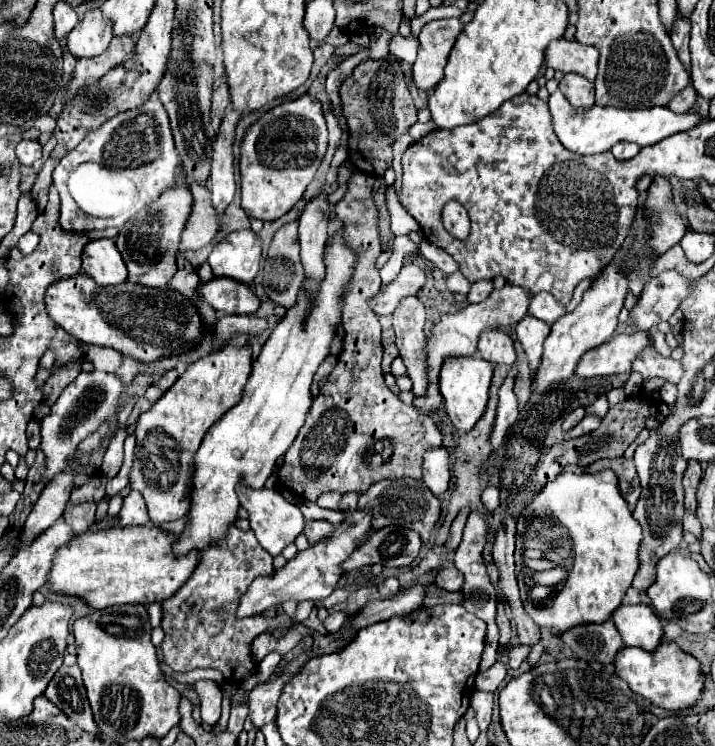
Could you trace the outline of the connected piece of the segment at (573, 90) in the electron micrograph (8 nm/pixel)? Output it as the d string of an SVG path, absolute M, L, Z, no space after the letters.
M568 73L560 81L560 91L574 107L592 107L594 105L594 83L578 73Z

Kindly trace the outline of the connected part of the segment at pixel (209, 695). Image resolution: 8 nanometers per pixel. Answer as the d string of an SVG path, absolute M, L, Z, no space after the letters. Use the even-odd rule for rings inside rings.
M196 681L192 689L198 693L202 701L202 721L206 725L214 725L220 719L222 705L222 689L216 681Z

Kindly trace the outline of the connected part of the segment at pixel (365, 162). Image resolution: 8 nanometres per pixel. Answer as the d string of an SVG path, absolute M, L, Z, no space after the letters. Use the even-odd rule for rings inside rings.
M390 53L386 59L360 63L340 87L340 97L350 131L350 163L362 173L384 175L392 167L392 143L416 123L416 107L400 63Z

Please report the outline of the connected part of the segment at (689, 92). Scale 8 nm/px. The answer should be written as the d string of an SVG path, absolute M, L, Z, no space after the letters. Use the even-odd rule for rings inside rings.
M688 85L680 95L676 95L676 97L668 103L668 107L670 107L672 111L676 111L676 113L690 111L690 109L692 109L692 105L694 105L694 101L696 101L696 97L698 97L696 89L694 89L692 85Z

